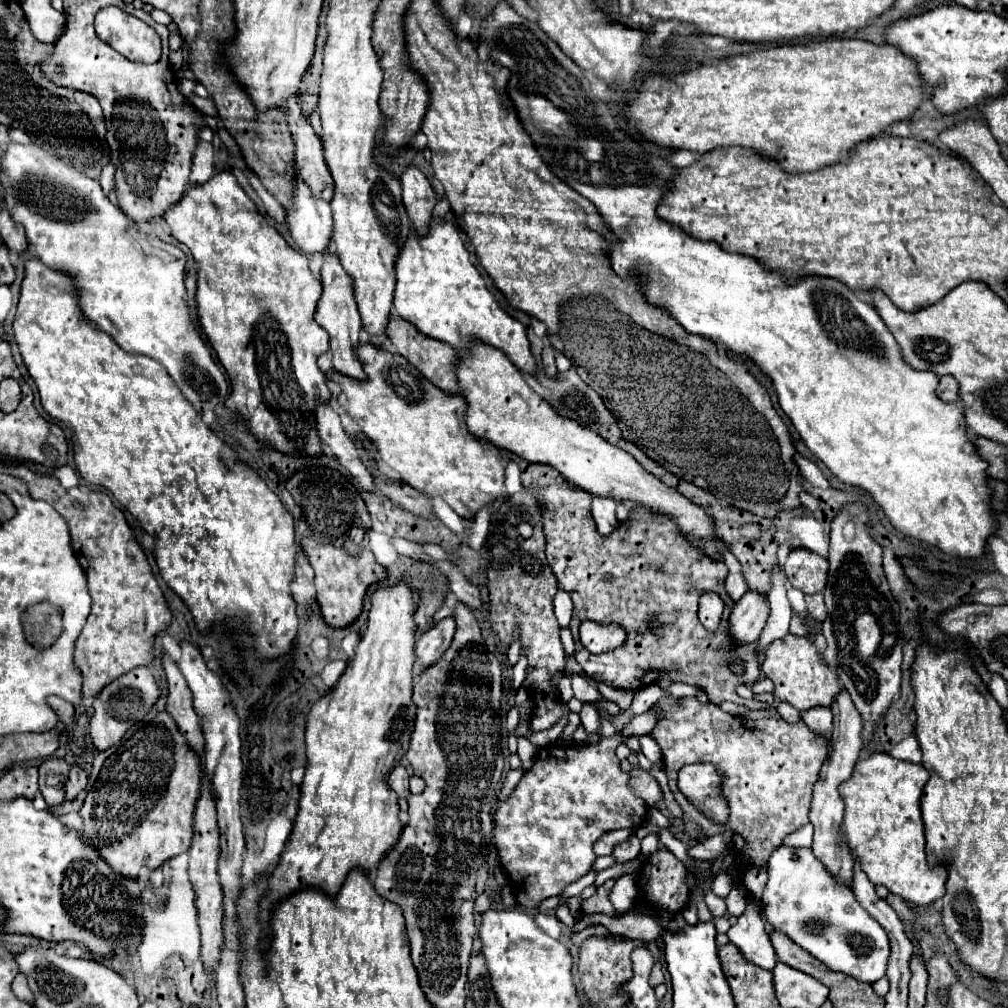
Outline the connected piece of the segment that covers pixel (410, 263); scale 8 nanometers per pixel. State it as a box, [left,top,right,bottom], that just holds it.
[394,217,536,375]

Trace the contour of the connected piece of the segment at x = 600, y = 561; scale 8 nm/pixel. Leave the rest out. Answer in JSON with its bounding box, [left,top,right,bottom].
[516,457,758,705]

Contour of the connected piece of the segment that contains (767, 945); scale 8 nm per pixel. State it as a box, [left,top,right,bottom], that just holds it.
[728,893,778,971]

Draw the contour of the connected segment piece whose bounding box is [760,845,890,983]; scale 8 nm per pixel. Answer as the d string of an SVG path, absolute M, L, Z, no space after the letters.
M778 847L768 859L768 883L760 901L768 923L786 933L828 969L842 971L864 983L874 983L886 975L890 957L888 933L862 909L852 889L838 885L830 877L812 855L812 849Z

